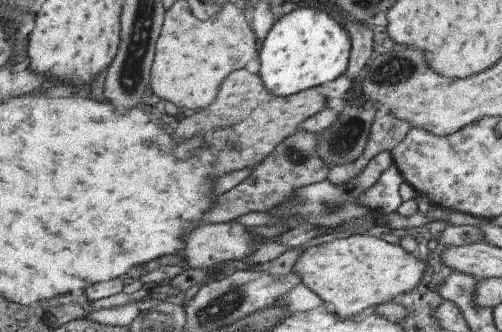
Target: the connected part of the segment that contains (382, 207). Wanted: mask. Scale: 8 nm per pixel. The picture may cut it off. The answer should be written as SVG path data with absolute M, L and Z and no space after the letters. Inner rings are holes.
M391 162L385 172L378 177L378 181L360 196L360 202L372 212L394 213L402 202L398 195L398 186L403 181Z

